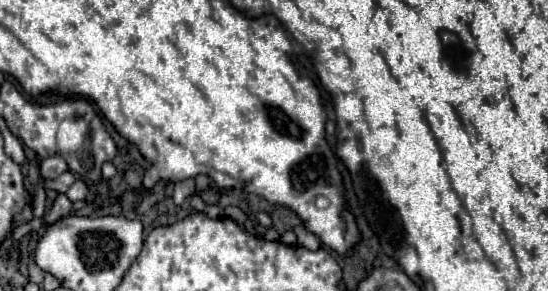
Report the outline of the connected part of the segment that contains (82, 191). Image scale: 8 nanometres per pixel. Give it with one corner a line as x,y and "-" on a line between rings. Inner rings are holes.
77,180
77,182
69,188
67,196
69,196
73,202
77,202
77,200
85,200
85,198
89,196
89,186
87,186
83,180

